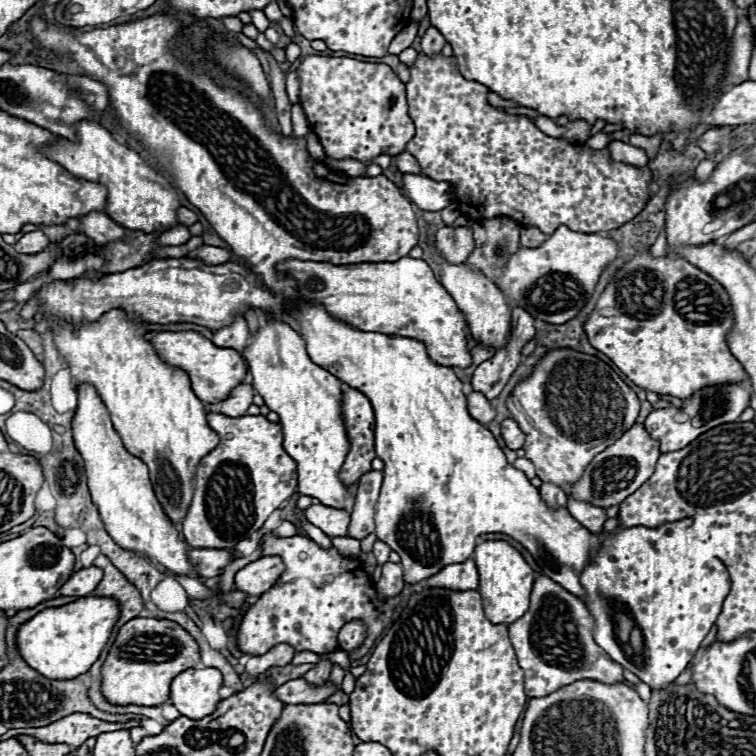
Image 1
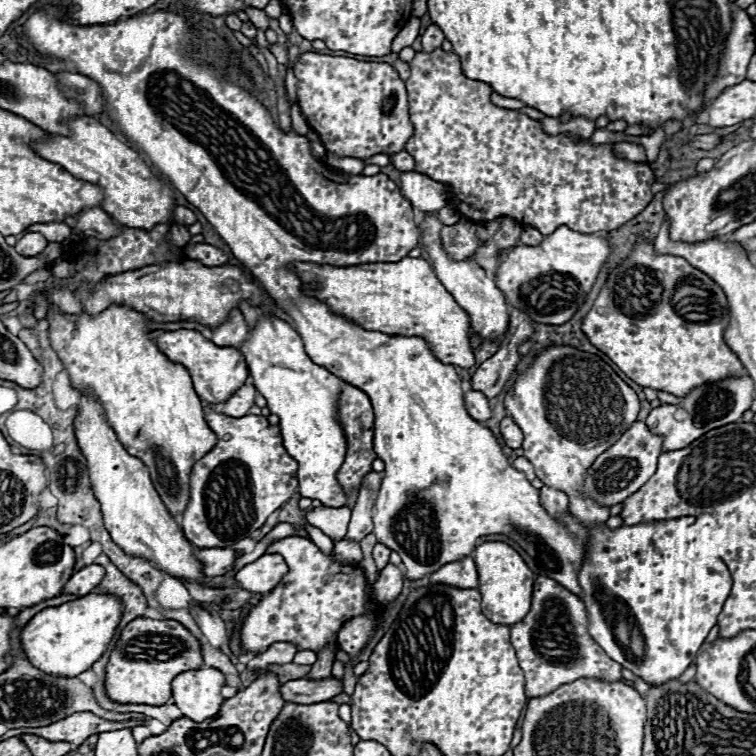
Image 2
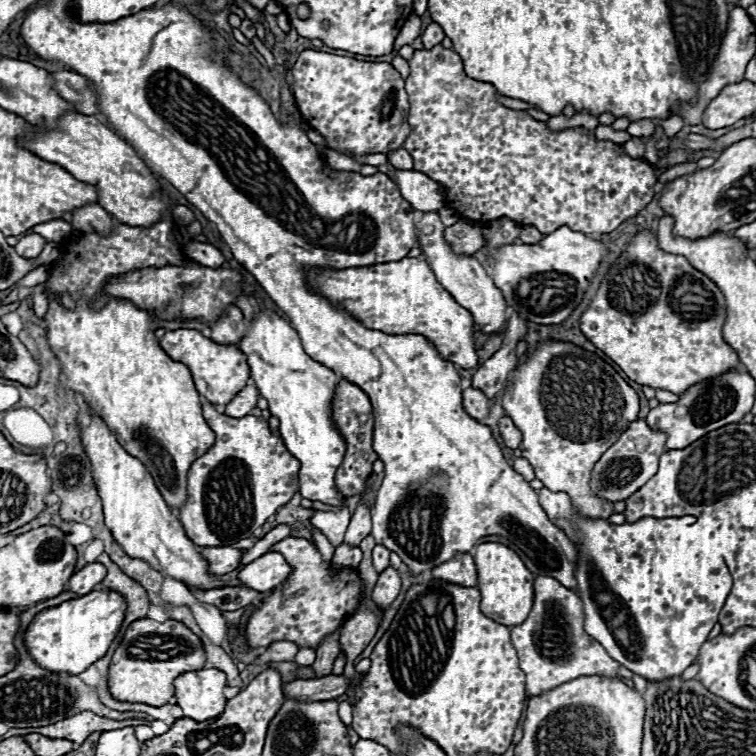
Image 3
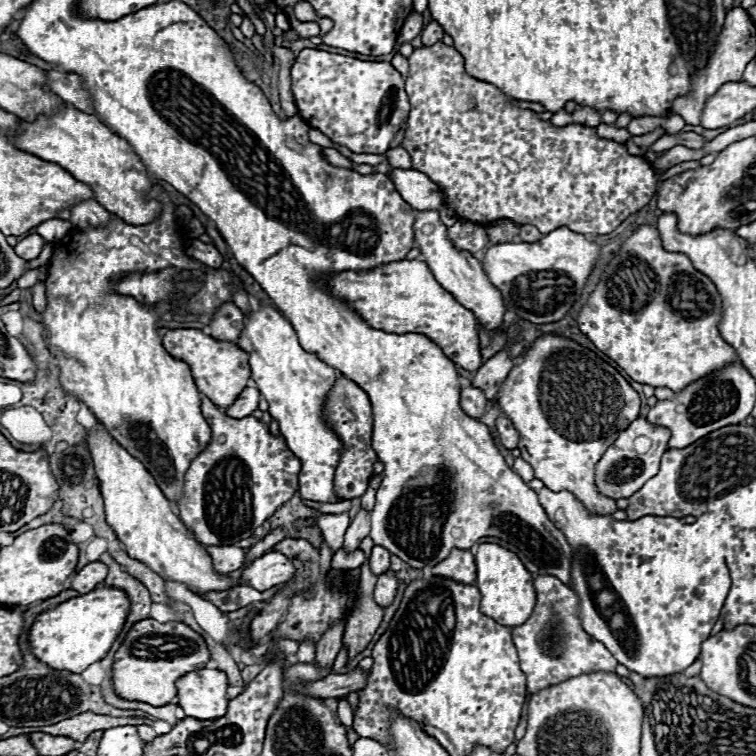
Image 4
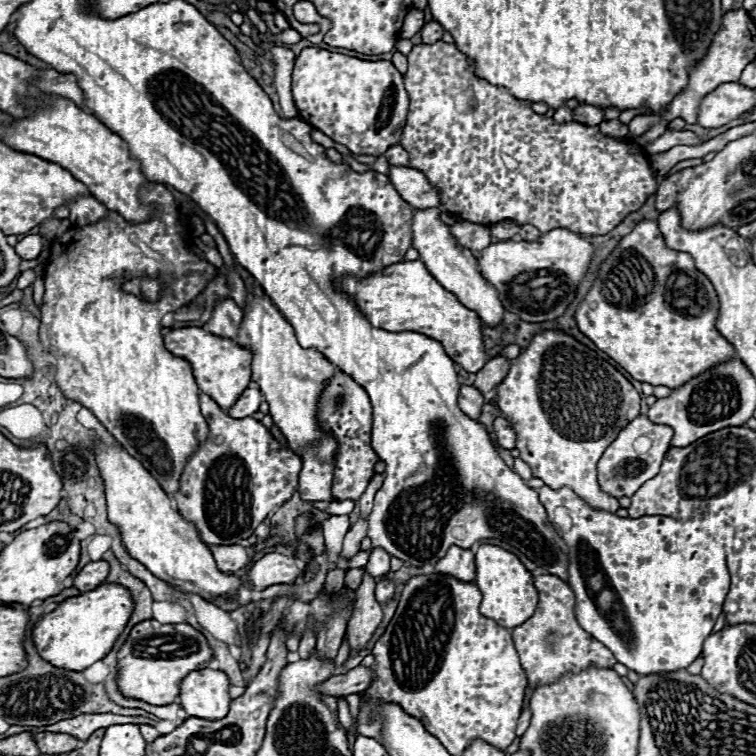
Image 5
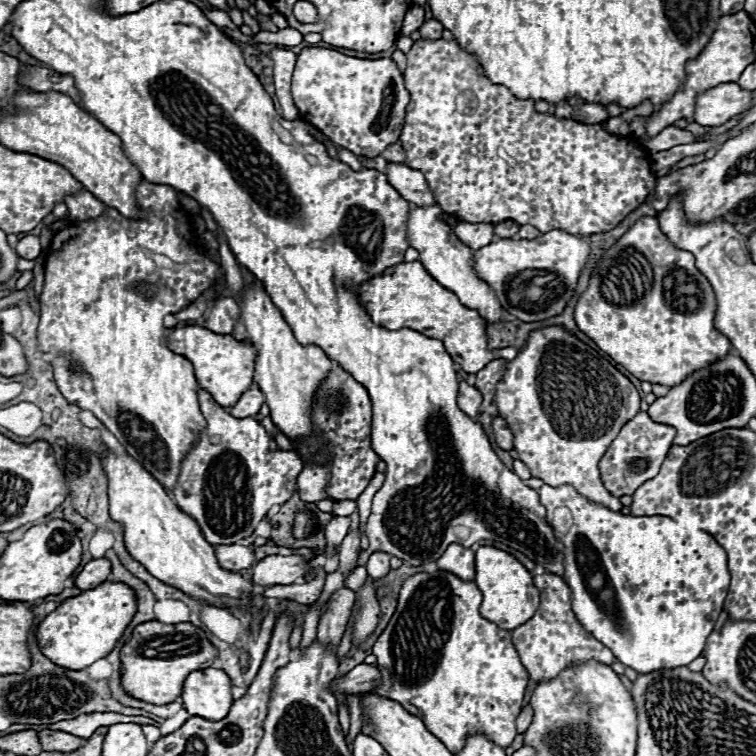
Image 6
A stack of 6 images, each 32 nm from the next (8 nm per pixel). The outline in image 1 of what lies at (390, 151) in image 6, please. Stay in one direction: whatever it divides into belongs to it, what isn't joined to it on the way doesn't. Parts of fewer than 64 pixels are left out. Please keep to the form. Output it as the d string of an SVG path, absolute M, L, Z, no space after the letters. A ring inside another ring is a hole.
M400 152L400 154L396 154L396 156L394 156L394 164L396 164L398 170L404 172L404 174L422 174L418 162L416 162L414 156L410 156L408 152Z

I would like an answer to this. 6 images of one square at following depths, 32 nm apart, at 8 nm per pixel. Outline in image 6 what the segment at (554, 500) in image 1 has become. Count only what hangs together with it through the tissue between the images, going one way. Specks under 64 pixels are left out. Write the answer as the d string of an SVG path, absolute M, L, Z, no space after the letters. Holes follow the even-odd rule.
M544 484L538 490L538 494L540 494L540 504L546 508L546 520L554 528L556 538L564 544L564 580L566 580L570 592L572 592L572 610L576 612L582 626L588 632L592 632L592 636L596 640L600 640L604 646L608 646L614 652L614 656L618 658L618 662L628 664L630 668L634 668L640 674L648 674L648 672L654 672L654 670L660 670L660 668L688 666L692 660L696 660L704 650L706 638L714 630L714 624L716 624L716 620L718 620L718 616L724 608L724 598L728 594L730 574L728 574L728 568L726 568L724 548L708 532L694 530L694 528L684 528L668 516L632 516L632 514L626 516L626 514L614 512L614 510L602 506L602 504L596 504L596 502L584 498L582 494L576 492L574 486L568 486L568 484L558 486L558 488L552 488L552 486Z

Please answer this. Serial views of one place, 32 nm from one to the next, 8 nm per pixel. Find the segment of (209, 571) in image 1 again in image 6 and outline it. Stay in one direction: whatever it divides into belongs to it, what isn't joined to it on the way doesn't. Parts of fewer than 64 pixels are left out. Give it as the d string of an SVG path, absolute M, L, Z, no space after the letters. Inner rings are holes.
M220 544L220 546L214 546L214 550L216 550L216 558L218 558L220 566L226 570L244 570L244 568L252 568L258 562L252 546Z

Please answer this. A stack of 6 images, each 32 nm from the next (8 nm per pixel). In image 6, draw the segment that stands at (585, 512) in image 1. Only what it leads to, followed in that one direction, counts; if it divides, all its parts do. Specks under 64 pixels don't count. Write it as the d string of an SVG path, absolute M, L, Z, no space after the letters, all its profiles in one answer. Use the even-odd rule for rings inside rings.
M544 326L532 330L526 338L526 344L518 350L518 356L508 362L504 376L496 384L494 404L514 434L514 450L518 452L518 460L528 466L534 478L544 480L548 486L572 484L592 502L600 502L610 510L624 508L620 498L612 496L604 488L598 464L620 428L638 414L640 394L634 384L594 348L578 340L564 326Z

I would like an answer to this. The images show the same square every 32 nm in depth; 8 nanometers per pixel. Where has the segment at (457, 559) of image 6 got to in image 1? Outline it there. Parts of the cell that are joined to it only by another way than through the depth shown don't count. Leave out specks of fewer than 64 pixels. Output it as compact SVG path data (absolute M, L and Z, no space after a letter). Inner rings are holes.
M472 558L444 566L440 574L434 574L428 578L428 586L440 586L440 588L450 588L450 590L476 590L478 588L478 570Z

